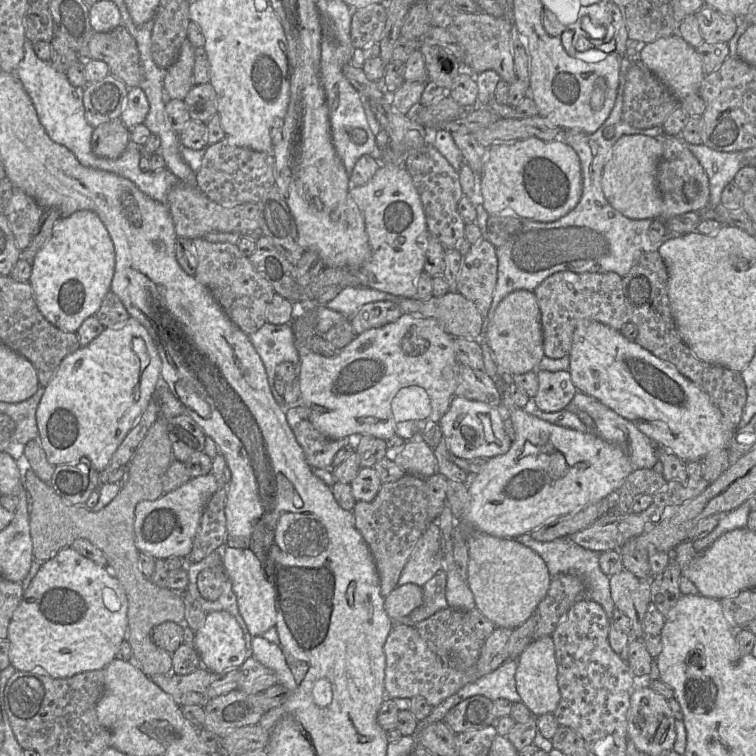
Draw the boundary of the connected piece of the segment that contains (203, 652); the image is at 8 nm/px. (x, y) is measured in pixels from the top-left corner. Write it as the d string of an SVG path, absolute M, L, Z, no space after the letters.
M226 611L206 614L203 626L195 632L194 648L202 666L214 674L239 669L247 658L243 631Z

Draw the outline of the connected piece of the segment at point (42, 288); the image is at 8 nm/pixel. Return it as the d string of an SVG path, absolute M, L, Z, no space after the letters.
M80 210L56 221L50 237L32 261L29 283L42 315L57 328L76 333L87 317L95 315L105 295L111 290L114 270L115 251L107 229L95 212Z

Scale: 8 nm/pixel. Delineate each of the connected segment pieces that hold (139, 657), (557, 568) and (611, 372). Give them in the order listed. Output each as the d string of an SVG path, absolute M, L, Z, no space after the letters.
M158 418L150 427L145 438L139 445L134 456L126 467L126 481L117 496L103 509L92 511L85 505L69 504L60 497L50 485L55 466L47 460L44 449L38 439L30 440L24 449L24 455L17 460L22 470L22 481L29 494L30 535L34 559L45 562L54 557L62 548L70 547L78 538L85 538L103 551L108 561L108 568L122 585L128 600L128 634L127 640L132 650L132 660L149 677L156 674L169 674L172 672L172 656L169 652L158 647L151 638L155 626L166 621L172 621L183 628L185 621L185 607L180 592L169 588L161 588L146 578L139 568L140 551L135 545L134 520L136 505L144 500L157 500L164 494L163 477L173 461L172 446L169 439L167 420Z
M523 534L518 536L516 541L531 548L542 558L551 579L559 574L573 574L581 577L586 586L585 597L599 603L605 610L608 619L612 619L615 604L611 596L609 576L602 572L599 565L599 552L585 549L571 541L568 537L540 542L534 540L530 534Z
M596 321L582 322L574 332L568 357L568 371L577 391L594 397L618 415L631 421L658 447L669 450L682 461L701 461L713 450L728 450L736 431L729 430L722 423L721 413L709 396L672 364L657 358L635 341L628 340L620 331Z

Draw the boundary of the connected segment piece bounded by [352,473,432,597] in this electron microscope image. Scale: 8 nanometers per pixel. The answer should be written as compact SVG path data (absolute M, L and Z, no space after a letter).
M406 473L395 482L382 483L373 501L357 501L352 510L356 528L373 555L383 597L397 587L398 579L413 549L432 522L428 516L426 479Z

